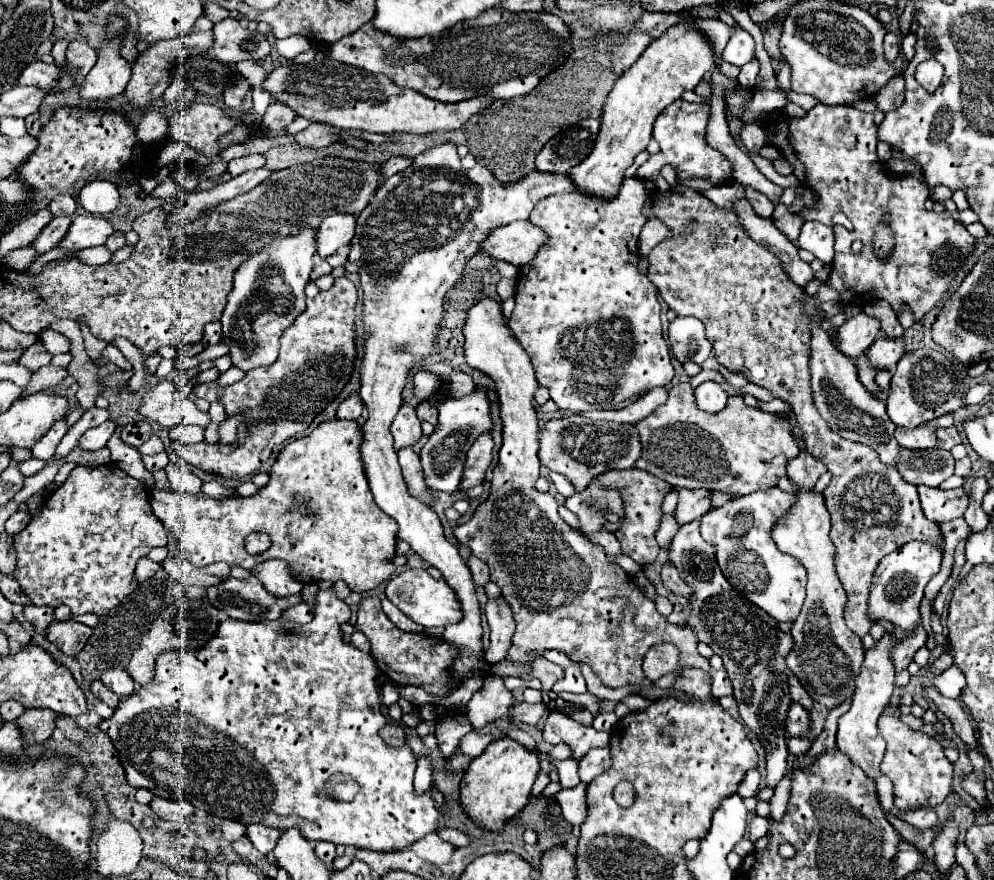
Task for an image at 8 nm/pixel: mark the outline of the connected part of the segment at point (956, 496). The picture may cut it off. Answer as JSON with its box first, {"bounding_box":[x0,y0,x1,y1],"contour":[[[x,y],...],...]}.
{"bounding_box":[918,486,970,522],"contour":[[[918,486],[918,494],[920,494],[922,510],[926,518],[932,522],[948,522],[960,518],[970,506],[970,500],[962,488],[942,490],[942,488]]]}

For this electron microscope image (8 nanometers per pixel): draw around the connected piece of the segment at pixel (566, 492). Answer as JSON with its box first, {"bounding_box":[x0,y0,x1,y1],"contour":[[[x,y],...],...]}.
{"bounding_box":[550,472,576,498],"contour":[[[550,472],[550,480],[554,482],[554,486],[556,486],[556,490],[564,496],[564,498],[568,498],[568,496],[572,496],[576,490],[574,490],[574,486],[572,486],[572,482],[570,480],[566,480],[564,476],[558,476],[556,472]]]}

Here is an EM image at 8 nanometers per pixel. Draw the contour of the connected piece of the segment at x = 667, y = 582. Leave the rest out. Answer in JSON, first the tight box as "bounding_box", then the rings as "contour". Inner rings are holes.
{"bounding_box":[662,562,690,596],"contour":[[[666,562],[662,566],[662,584],[678,596],[690,596],[690,586],[686,584],[686,580],[680,578],[680,574],[672,562]]]}

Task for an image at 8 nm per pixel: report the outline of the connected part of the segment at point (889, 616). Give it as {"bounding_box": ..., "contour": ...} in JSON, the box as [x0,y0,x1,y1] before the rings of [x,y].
{"bounding_box":[870,542,944,630],"contour":[[[906,542],[878,564],[878,570],[874,572],[874,586],[870,588],[870,614],[874,620],[888,620],[896,628],[902,630],[914,630],[920,620],[920,602],[924,596],[926,584],[940,572],[944,548],[938,542]]]}

